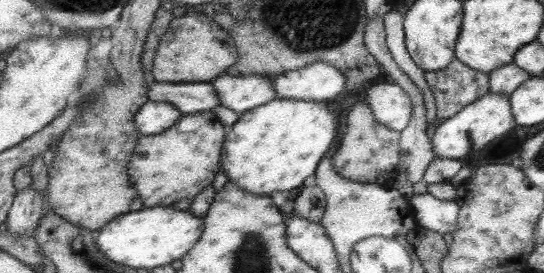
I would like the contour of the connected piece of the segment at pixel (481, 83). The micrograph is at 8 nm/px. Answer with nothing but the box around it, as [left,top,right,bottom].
[423,60,489,121]

